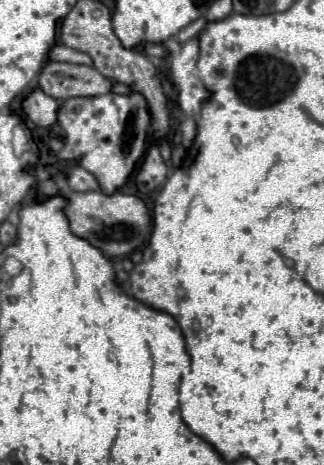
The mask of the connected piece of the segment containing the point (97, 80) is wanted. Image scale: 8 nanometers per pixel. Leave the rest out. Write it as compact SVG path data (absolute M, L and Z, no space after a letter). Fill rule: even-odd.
M50 61L42 69L38 83L42 91L54 99L106 95L114 85L114 81L106 79L94 67L58 63L58 61Z

